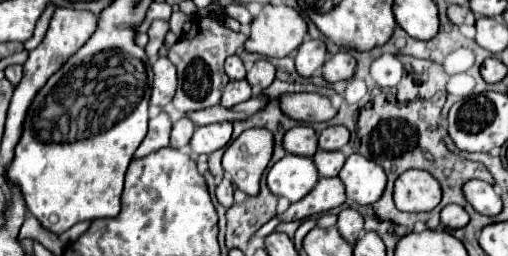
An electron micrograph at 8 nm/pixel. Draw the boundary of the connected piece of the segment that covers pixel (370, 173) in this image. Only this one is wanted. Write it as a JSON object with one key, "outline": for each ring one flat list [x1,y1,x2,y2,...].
{"outline":[[360,154,348,156,344,168,340,170,340,180,346,186,348,198,356,204,374,204,388,182,384,168]]}

